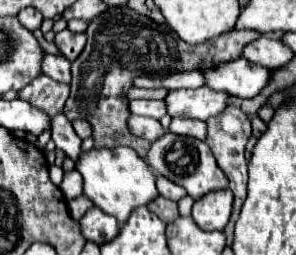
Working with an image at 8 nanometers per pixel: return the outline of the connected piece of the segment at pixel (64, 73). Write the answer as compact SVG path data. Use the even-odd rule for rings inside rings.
M45 53L41 59L41 69L45 75L49 75L55 81L63 81L63 83L71 81L71 61L63 55Z

